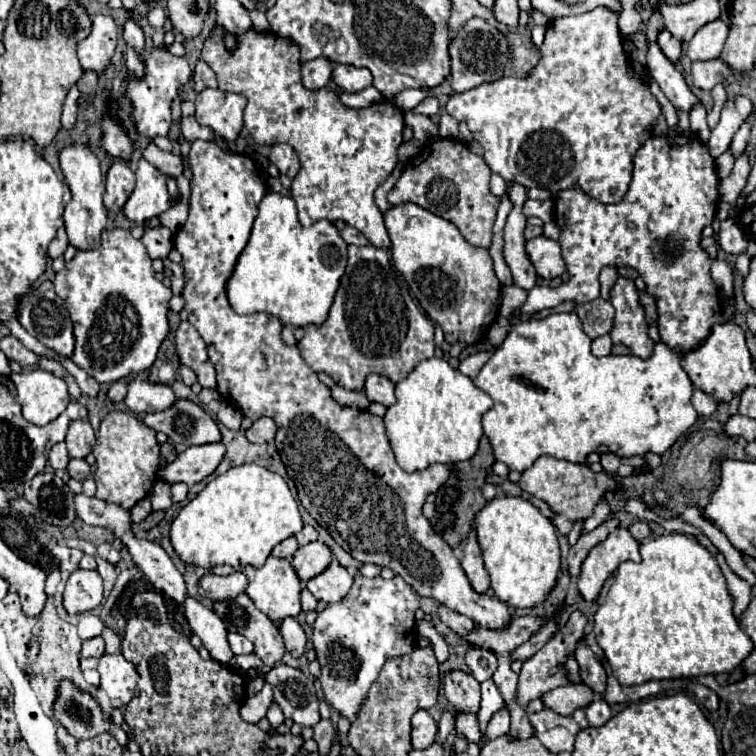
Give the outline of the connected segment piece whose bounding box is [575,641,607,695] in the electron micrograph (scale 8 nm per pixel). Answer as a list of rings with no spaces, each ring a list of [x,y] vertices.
[[[579,641],[577,649],[575,649],[575,659],[579,661],[583,683],[589,685],[597,695],[603,695],[605,687],[607,687],[607,673],[603,669],[603,665],[595,659],[593,651],[587,647],[585,641]]]

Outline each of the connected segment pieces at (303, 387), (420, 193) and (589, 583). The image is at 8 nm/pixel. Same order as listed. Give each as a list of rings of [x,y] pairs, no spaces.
[[[193,141],[189,163],[193,171],[191,179],[191,209],[187,223],[175,235],[175,249],[181,253],[185,269],[185,309],[189,321],[197,327],[207,343],[209,361],[217,371],[217,391],[227,401],[233,403],[245,417],[257,421],[259,417],[271,417],[277,427],[285,431],[283,443],[283,463],[287,475],[297,487],[299,501],[309,511],[309,515],[329,531],[329,535],[357,561],[375,563],[379,567],[389,567],[395,575],[403,577],[421,597],[433,597],[437,603],[469,617],[475,625],[483,629],[503,629],[511,623],[511,611],[497,597],[487,593],[477,593],[465,571],[461,569],[453,549],[439,537],[431,523],[423,517],[421,507],[429,493],[435,493],[449,477],[451,467],[433,463],[423,471],[407,473],[403,471],[393,455],[389,439],[385,435],[383,417],[369,411],[343,407],[331,397],[331,389],[319,381],[317,373],[303,361],[297,347],[287,347],[281,339],[283,323],[269,313],[239,315],[231,309],[225,293],[225,283],[237,263],[239,253],[245,249],[251,225],[257,217],[257,203],[267,193],[263,179],[257,173],[255,161],[249,155],[233,155],[223,151],[215,141]]]
[[[435,139],[429,141],[423,151],[405,167],[403,175],[389,191],[387,201],[391,207],[411,201],[447,221],[453,221],[471,245],[489,247],[491,229],[501,201],[489,189],[489,175],[491,169],[487,167],[485,159],[471,153],[465,143],[457,139]]]
[[[619,527],[605,541],[595,545],[583,561],[577,583],[583,599],[595,601],[607,577],[613,575],[623,561],[641,561],[641,555],[635,537],[627,529]]]

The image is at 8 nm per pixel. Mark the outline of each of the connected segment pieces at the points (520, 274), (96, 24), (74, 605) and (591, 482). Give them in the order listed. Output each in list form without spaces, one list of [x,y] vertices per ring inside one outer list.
[[[509,185],[509,199],[513,201],[513,211],[507,217],[505,225],[505,261],[511,267],[513,273],[513,283],[525,291],[533,289],[537,283],[537,271],[525,251],[525,239],[523,239],[523,229],[527,219],[523,217],[523,201],[525,197],[525,187],[521,185]]]
[[[97,15],[93,17],[93,31],[91,35],[79,43],[79,61],[85,71],[93,71],[101,75],[115,53],[117,45],[117,25],[111,17]]]
[[[77,569],[69,575],[65,593],[63,593],[63,607],[69,615],[83,613],[95,609],[103,599],[103,579],[97,571]]]
[[[543,455],[539,457],[529,469],[521,473],[519,487],[551,505],[551,509],[557,513],[553,519],[557,531],[561,535],[567,535],[577,519],[587,519],[593,513],[593,507],[597,501],[607,493],[607,489],[617,489],[617,483],[607,473],[595,473],[589,469],[589,465],[575,465],[569,461],[559,461],[555,457]]]

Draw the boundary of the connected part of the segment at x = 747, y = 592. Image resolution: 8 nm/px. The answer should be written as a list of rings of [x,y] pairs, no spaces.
[[[717,553],[715,559],[717,559],[717,563],[719,563],[719,567],[727,579],[727,589],[733,595],[733,613],[737,619],[741,619],[743,611],[747,609],[747,605],[751,601],[751,585],[729,569],[729,565],[725,563],[725,557],[721,553]]]

